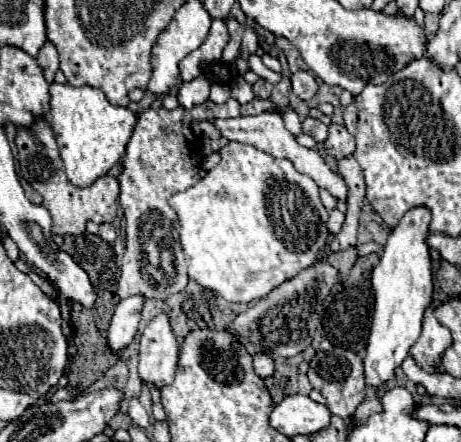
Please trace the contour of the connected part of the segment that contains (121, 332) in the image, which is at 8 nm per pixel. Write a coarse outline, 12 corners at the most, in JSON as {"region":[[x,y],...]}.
{"region":[[144,296],[116,306],[108,328],[112,350],[124,350],[138,332]]}

